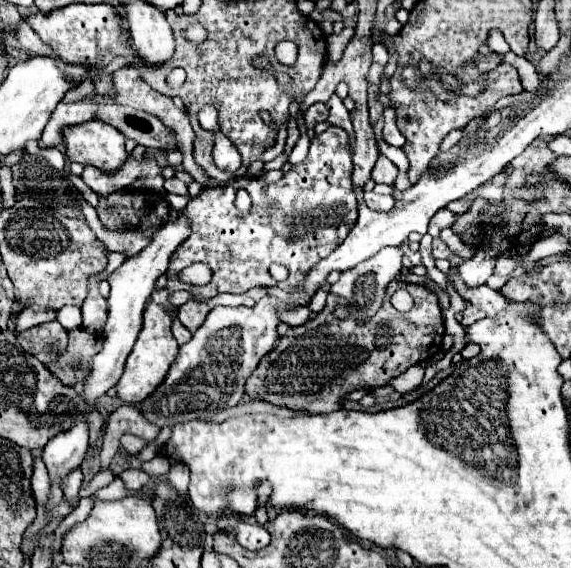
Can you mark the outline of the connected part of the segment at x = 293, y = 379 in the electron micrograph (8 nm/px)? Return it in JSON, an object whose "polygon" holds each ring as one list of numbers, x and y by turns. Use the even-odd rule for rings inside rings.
{"polygon":[[399,280,391,282,387,286,381,310,367,320,367,330,361,330,353,316,339,320,333,314,337,304,345,302,335,294,329,294,323,312,315,314,301,326,289,328,287,334,279,338,277,346,265,354,265,358,261,358,255,372,247,378,245,394,291,410,333,412,343,406,345,396,353,390,385,386,393,376,399,376,421,360,433,358,441,348,445,328,437,296,421,284,405,284],[399,288,405,288,415,300,407,314,397,312,391,306,391,296]]}

